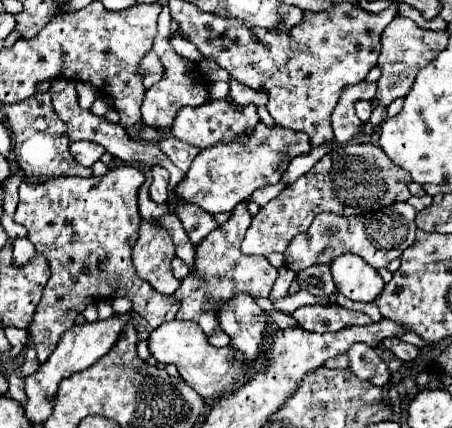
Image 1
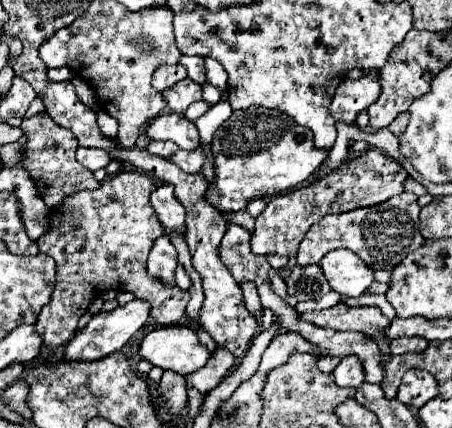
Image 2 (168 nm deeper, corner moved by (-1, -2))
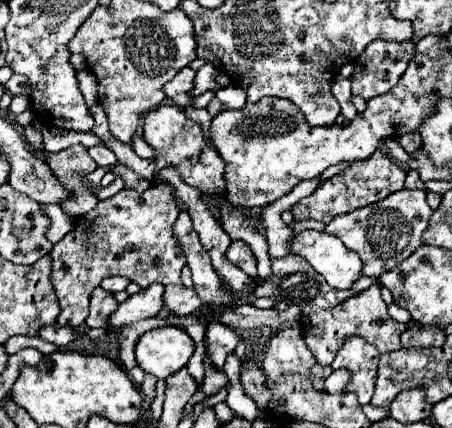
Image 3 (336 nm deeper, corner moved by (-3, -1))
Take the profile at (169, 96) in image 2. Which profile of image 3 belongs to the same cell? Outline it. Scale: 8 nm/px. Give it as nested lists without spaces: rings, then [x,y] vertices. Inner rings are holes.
[[[205,63],[205,65],[197,71],[193,93],[195,93],[195,95],[201,95],[201,93],[205,93],[205,91],[217,91],[217,89],[219,89],[219,85],[217,85],[217,81],[215,81],[217,73],[219,73],[219,71],[217,71],[211,63]]]

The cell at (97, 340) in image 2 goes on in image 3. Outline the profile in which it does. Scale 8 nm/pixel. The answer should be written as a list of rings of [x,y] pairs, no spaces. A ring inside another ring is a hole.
[[[155,283],[155,285],[149,285],[147,289],[141,289],[139,293],[131,295],[109,317],[109,329],[111,327],[117,329],[117,327],[123,327],[123,325],[131,325],[135,321],[155,317],[163,307],[163,291],[165,291],[165,287],[161,283]]]

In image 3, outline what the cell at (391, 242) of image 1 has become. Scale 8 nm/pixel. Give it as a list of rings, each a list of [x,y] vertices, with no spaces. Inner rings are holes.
[[[401,189],[387,199],[379,201],[377,205],[361,207],[353,213],[345,213],[341,217],[335,217],[325,231],[329,235],[339,237],[347,249],[355,251],[363,261],[363,275],[367,277],[379,277],[391,269],[395,269],[401,261],[405,261],[409,255],[413,255],[421,245],[421,233],[427,229],[431,207],[427,205],[427,191],[421,189]]]

